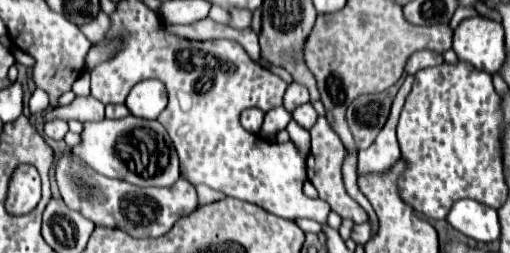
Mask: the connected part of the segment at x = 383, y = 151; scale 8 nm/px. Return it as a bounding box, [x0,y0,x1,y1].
[358,76,414,174]

